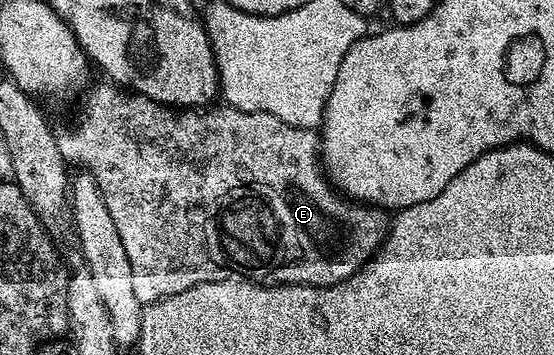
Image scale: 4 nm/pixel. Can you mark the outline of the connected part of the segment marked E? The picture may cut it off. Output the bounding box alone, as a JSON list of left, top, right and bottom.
[57,82,391,306]

